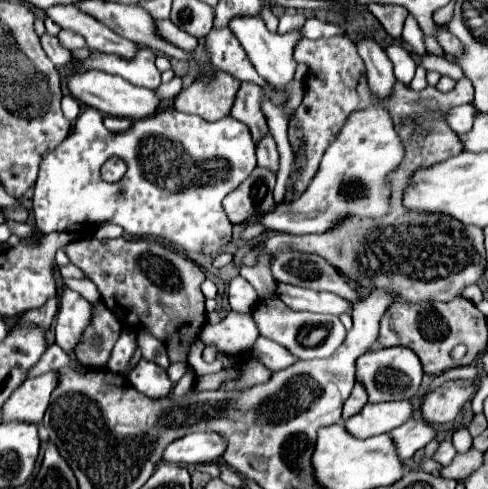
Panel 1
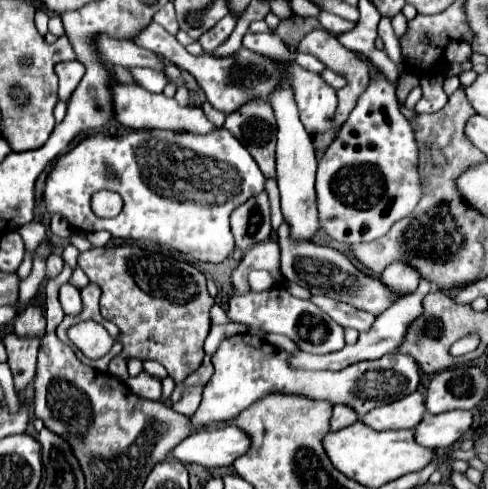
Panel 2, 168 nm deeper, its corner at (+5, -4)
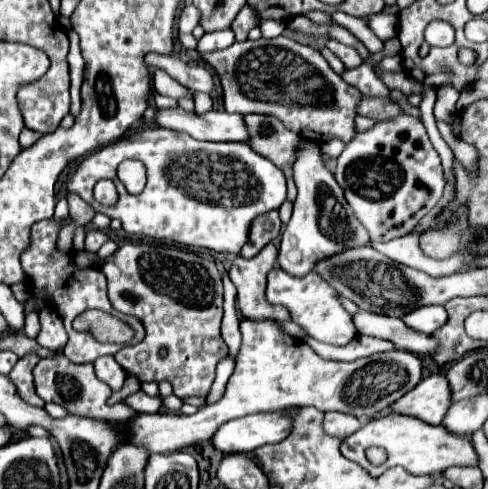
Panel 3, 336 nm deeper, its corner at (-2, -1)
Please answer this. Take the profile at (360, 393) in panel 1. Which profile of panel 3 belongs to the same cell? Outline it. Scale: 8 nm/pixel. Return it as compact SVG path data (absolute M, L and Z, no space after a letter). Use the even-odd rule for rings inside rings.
M325 413L325 421L323 421L323 429L333 435L333 437L347 437L351 433L355 433L357 429L361 429L361 423L355 415L347 415L347 413Z

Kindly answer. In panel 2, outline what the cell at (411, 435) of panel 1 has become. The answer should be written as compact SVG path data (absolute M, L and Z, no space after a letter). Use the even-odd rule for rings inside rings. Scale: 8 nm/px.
M452 410L438 416L426 414L416 426L416 442L426 448L450 448L460 442L472 426L470 410Z

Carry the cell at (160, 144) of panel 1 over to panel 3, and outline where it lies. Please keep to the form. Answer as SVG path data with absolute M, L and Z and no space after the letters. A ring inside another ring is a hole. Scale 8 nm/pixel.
M149 127L131 135L125 135L95 153L89 153L77 165L77 171L67 183L69 193L77 193L85 203L89 203L97 213L103 213L111 219L119 219L123 231L139 233L153 239L169 239L183 245L203 247L217 253L233 253L239 255L241 247L247 241L247 229L251 217L259 213L267 213L271 209L279 209L287 197L283 171L277 169L269 159L255 153L247 143L211 143L197 141L187 137L187 133L175 133L171 129ZM123 159L139 159L147 167L147 185L139 195L127 193L125 185L117 179L117 165ZM99 179L111 179L119 191L119 203L115 207L103 207L93 199L93 187Z

